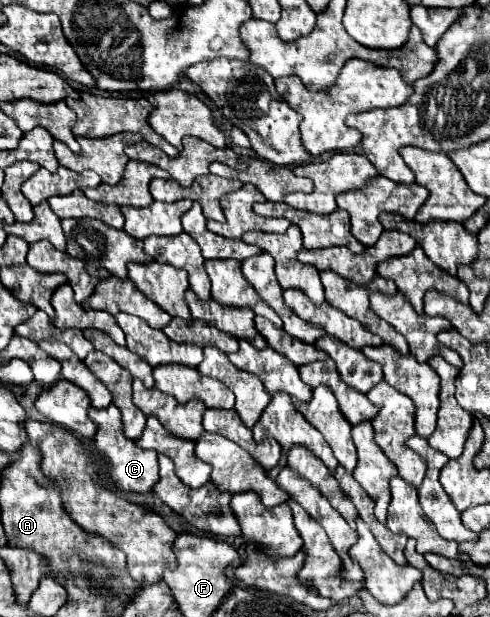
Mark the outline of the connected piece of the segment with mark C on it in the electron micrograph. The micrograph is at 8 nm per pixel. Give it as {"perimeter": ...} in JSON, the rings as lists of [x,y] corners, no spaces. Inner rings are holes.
{"perimeter":[[[111,403],[107,409],[89,409],[89,417],[99,425],[99,431],[95,435],[95,447],[99,455],[107,461],[107,467],[111,469],[111,479],[115,485],[123,491],[135,491],[135,493],[149,493],[153,485],[159,481],[159,467],[157,467],[157,453],[137,447],[131,439],[123,433],[121,413]]]}

